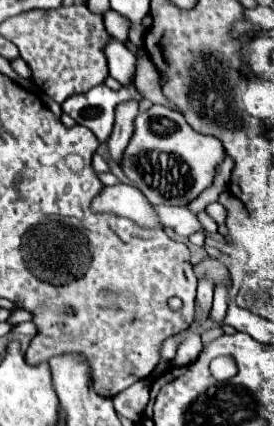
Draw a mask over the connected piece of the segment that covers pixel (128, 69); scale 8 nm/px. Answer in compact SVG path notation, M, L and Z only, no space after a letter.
M111 39L105 47L105 55L109 61L109 75L117 79L121 85L135 75L135 55L117 39Z

